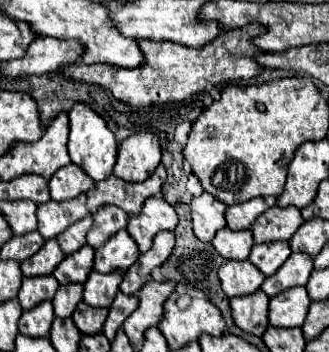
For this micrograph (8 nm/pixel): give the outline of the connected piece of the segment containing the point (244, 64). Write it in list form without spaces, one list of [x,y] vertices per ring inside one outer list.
[[[247,24],[237,30],[221,32],[215,40],[205,44],[203,48],[187,48],[175,42],[153,42],[153,40],[137,40],[145,60],[139,68],[115,68],[111,64],[65,64],[59,72],[67,80],[87,82],[107,88],[119,102],[129,104],[133,108],[145,108],[167,102],[183,102],[185,98],[209,90],[211,86],[231,82],[231,80],[249,80],[263,72],[257,66],[255,56],[261,52],[251,44],[251,38],[263,34],[261,24]]]

